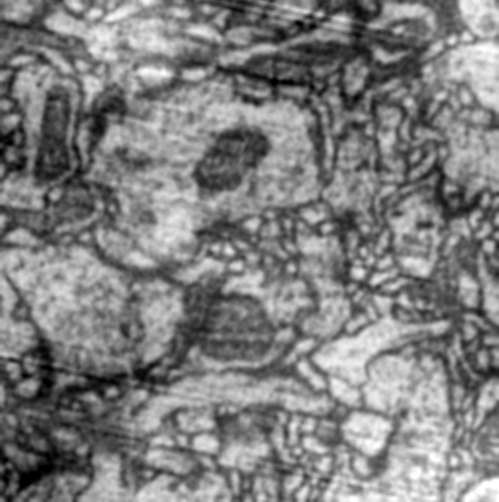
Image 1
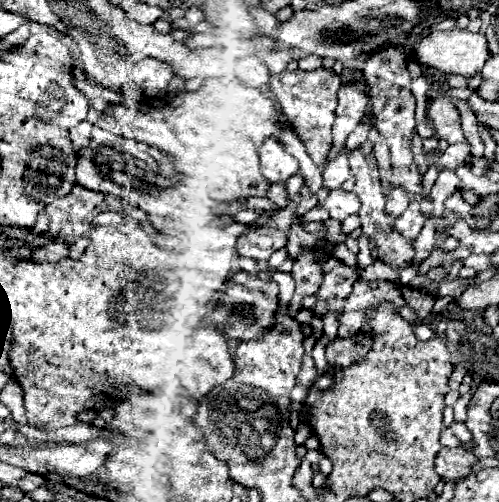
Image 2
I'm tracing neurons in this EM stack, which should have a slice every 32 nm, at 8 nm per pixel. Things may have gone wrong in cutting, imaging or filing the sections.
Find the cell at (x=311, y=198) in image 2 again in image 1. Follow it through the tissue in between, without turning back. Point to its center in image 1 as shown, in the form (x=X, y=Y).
(x=197, y=158)

